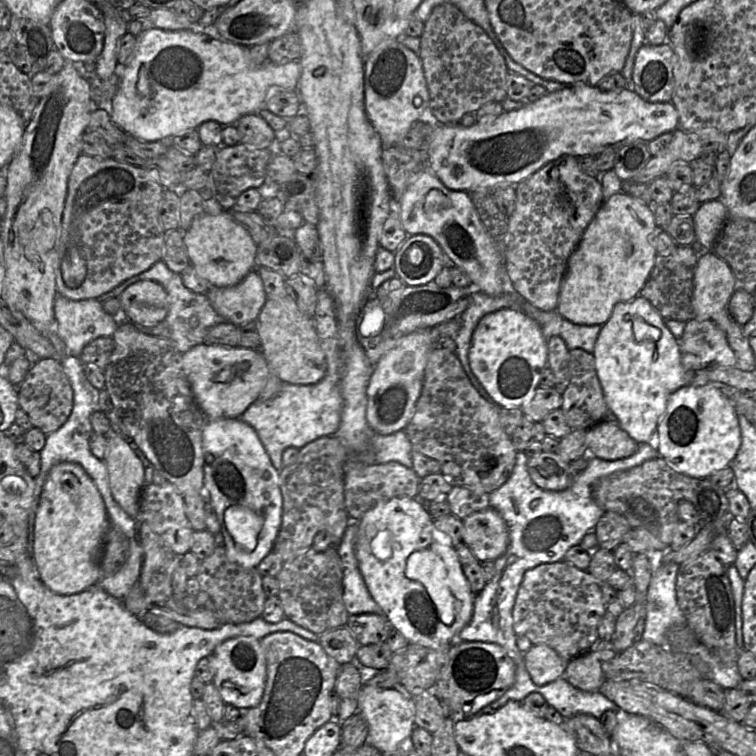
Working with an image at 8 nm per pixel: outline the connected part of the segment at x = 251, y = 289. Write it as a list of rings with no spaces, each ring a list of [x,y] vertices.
[[[255,270],[234,286],[210,286],[206,296],[224,321],[236,326],[256,321],[268,299],[263,281]]]

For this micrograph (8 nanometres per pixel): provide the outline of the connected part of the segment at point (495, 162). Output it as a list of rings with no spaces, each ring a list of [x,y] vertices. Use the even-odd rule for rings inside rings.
[[[588,84],[565,85],[559,91],[548,92],[521,109],[507,111],[494,120],[482,120],[470,127],[457,124],[435,124],[428,137],[427,168],[450,190],[492,191],[497,187],[515,186],[548,163],[563,156],[582,157],[600,154],[607,147],[619,147],[636,141],[649,142],[663,133],[679,128],[679,114],[671,102],[649,102],[632,88],[603,91]]]

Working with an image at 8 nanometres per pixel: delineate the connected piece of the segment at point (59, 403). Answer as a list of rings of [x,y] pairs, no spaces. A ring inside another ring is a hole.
[[[38,360],[31,366],[17,390],[20,409],[29,416],[33,426],[45,435],[55,432],[68,420],[73,408],[73,390],[59,361]]]

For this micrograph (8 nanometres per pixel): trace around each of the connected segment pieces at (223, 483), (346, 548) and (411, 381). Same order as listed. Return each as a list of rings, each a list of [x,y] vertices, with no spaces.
[[[224,418],[218,420],[207,420],[202,435],[203,457],[204,457],[204,488],[205,498],[214,507],[219,522],[221,524],[221,532],[224,536],[227,557],[230,561],[238,563],[244,567],[257,568],[263,558],[269,554],[273,548],[279,533],[282,521],[283,498],[280,489],[280,473],[273,466],[271,459],[266,452],[262,442],[260,441],[256,431],[241,418]]]
[[[350,521],[337,551],[343,566],[343,602],[350,615],[362,613],[383,614],[381,607],[371,596],[359,570],[355,554],[355,541],[358,531],[356,521]]]
[[[430,329],[418,330],[404,336],[398,345],[387,351],[374,365],[367,387],[366,419],[376,434],[390,435],[399,430],[405,430],[414,415],[416,403],[421,394],[428,353],[436,346],[437,341],[433,340]]]

